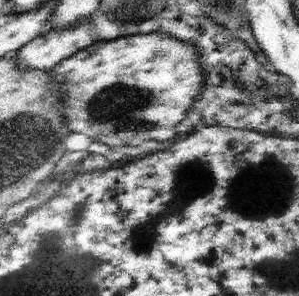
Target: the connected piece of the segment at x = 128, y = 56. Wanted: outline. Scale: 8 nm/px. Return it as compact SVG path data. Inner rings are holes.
M158 31L93 43L50 72L63 89L64 123L110 147L174 137L176 125L186 117L204 85L199 49L191 41Z

